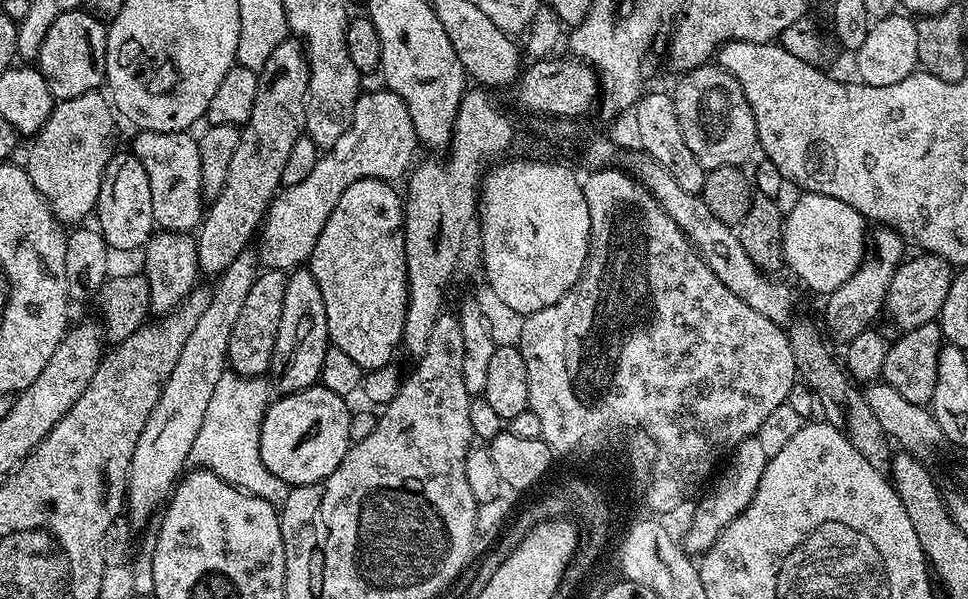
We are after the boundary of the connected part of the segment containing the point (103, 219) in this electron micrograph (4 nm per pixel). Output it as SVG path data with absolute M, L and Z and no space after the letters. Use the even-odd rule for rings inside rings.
M130 150L113 152L102 174L102 190L98 190L98 202L94 213L95 223L113 253L143 249L154 234L154 202L150 198L150 178L146 166Z

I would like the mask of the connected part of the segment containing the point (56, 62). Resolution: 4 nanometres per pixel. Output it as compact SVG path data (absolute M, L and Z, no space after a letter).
M87 10L58 14L54 18L50 30L46 30L46 38L42 38L38 57L40 73L46 78L46 86L50 86L53 101L78 98L78 94L95 92L105 83L107 37L106 25Z

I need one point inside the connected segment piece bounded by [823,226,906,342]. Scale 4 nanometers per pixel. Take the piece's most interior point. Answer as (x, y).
(850, 310)

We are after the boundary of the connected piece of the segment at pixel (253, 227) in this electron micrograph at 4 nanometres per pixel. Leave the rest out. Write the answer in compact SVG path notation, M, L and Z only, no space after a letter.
M295 38L284 39L275 46L270 58L258 72L258 94L254 98L254 110L250 110L250 118L240 128L238 150L234 150L234 158L230 158L230 166L226 170L226 186L222 186L222 194L207 205L204 219L201 220L198 231L195 233L196 249L201 273L205 277L219 277L221 272L238 258L238 254L249 251L251 242L263 225L264 215L272 204L276 193L282 185L282 169L286 166L286 158L294 142L304 132L304 103L308 93L308 59L304 56L304 45Z

